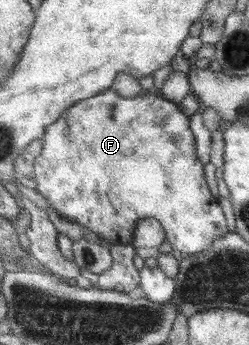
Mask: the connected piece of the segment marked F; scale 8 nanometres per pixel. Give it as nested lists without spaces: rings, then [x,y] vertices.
[[[110,88],[101,91],[99,94],[93,95],[91,98],[83,99],[74,105],[67,107],[64,113],[51,126],[47,127],[43,139],[43,153],[36,158],[35,174],[39,187],[37,191],[40,195],[60,213],[64,215],[66,221],[76,223],[84,229],[88,229],[90,233],[94,233],[96,237],[100,237],[102,241],[109,245],[127,245],[131,244],[132,235],[134,234],[137,222],[142,219],[152,218],[162,227],[165,235],[165,241],[170,244],[172,249],[177,250],[183,255],[192,255],[206,251],[212,241],[216,241],[218,237],[222,237],[227,233],[225,218],[221,208],[218,206],[217,199],[212,197],[207,189],[206,180],[202,172],[202,164],[195,154],[195,141],[192,132],[189,130],[188,116],[182,114],[178,108],[178,104],[164,99],[157,89],[143,90],[143,93],[136,97],[125,98],[118,95]]]

